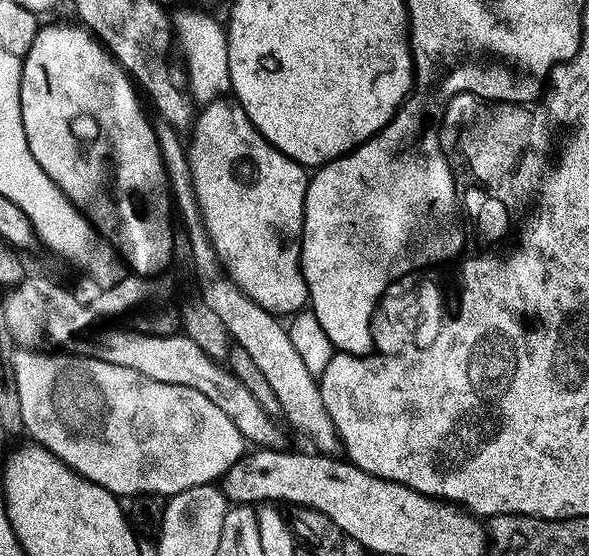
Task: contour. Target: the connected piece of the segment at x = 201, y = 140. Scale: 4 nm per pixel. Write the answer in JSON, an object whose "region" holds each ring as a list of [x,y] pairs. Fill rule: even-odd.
{"region":[[[216,99],[208,101],[198,110],[197,116],[193,121],[193,128],[190,130],[190,143],[185,149],[185,158],[191,164],[191,185],[195,188],[195,197],[199,200],[201,220],[207,228],[208,235],[211,237],[212,245],[221,260],[226,275],[235,281],[250,300],[255,301],[265,311],[274,315],[294,315],[308,304],[307,284],[303,278],[303,268],[299,265],[301,256],[301,242],[303,240],[303,200],[307,194],[307,183],[309,173],[304,166],[298,165],[296,161],[290,161],[281,151],[277,151],[271,144],[255,130],[255,125],[247,118],[247,112],[231,99]]]}

